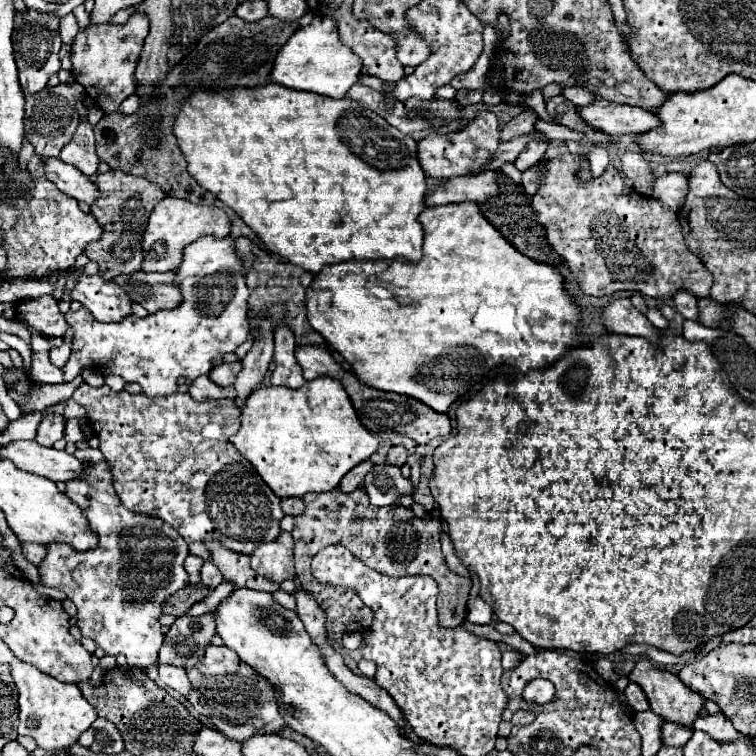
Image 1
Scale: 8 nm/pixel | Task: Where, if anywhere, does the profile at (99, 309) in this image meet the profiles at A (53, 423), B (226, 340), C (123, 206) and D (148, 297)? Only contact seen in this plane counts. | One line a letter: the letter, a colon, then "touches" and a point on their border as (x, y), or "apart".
A: apart
B: touches (100, 320)
C: touches (104, 277)
D: touches (123, 290)

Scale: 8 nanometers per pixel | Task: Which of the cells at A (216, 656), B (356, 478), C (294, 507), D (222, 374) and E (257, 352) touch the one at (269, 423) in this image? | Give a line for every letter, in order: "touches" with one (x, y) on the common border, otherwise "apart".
A: apart
B: touches (349, 470)
C: touches (291, 496)
D: apart
E: touches (249, 394)

